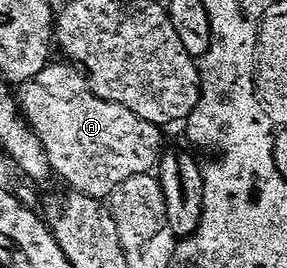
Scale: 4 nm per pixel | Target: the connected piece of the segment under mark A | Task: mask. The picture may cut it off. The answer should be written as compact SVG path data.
M49 63L42 71L38 71L38 75L23 82L19 86L20 93L18 89L18 108L29 127L36 132L44 148L49 170L55 176L57 173L69 185L69 190L85 193L90 199L104 199L114 191L114 187L118 187L118 183L122 183L122 179L155 170L162 152L162 129L134 115L134 111L122 107L122 103L110 103L94 95L84 76L71 63L63 64Z

